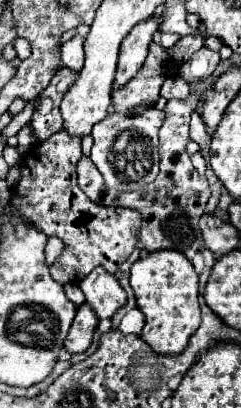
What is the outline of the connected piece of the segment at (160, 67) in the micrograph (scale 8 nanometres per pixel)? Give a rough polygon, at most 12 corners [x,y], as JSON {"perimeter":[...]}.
{"perimeter":[[152,42],[128,84],[112,92],[114,110],[138,116],[158,102],[166,48]]}

